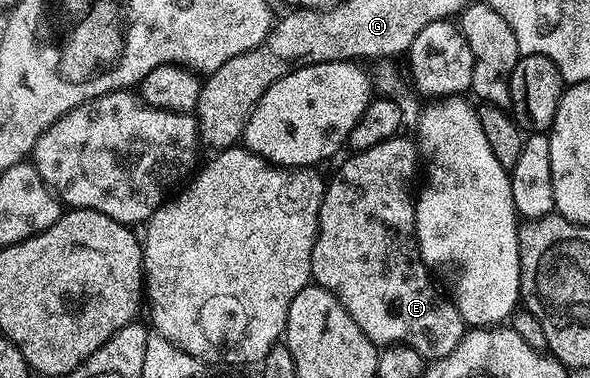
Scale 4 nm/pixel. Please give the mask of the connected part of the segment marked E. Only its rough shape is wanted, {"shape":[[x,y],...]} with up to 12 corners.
{"shape":[[413,138],[328,179],[310,277],[379,348],[468,325],[420,257]]}

